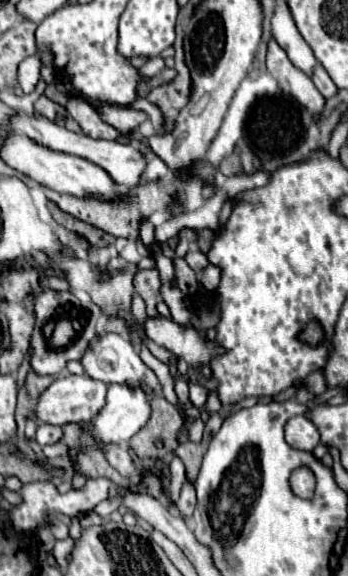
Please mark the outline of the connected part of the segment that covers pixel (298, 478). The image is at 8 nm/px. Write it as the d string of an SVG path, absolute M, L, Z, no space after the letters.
M301 466L297 470L293 470L291 478L289 478L289 484L291 484L291 490L295 496L299 498L311 498L313 496L313 490L315 490L315 476L309 468Z

